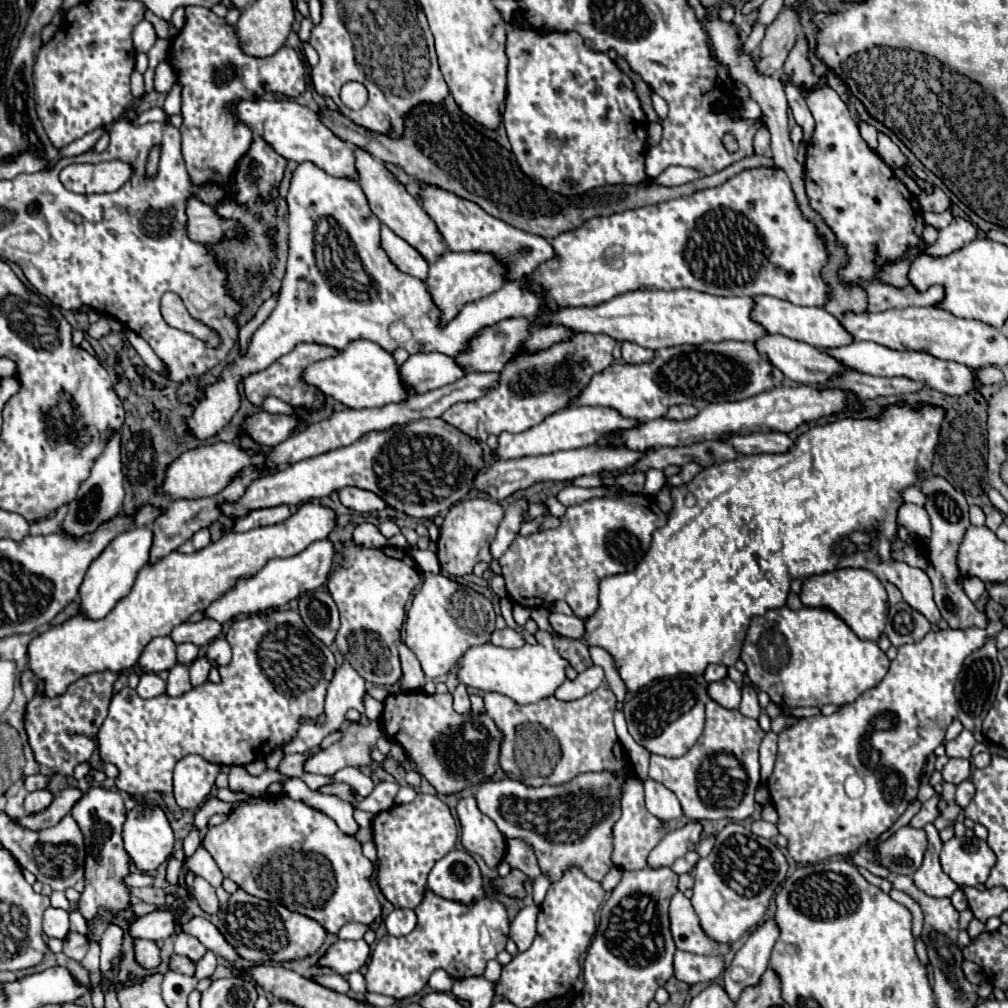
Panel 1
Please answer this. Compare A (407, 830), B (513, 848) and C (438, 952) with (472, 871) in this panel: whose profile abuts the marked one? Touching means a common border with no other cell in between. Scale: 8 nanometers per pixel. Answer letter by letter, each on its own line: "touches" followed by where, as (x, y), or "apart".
A: touches (434, 865)
B: apart
C: touches (452, 899)

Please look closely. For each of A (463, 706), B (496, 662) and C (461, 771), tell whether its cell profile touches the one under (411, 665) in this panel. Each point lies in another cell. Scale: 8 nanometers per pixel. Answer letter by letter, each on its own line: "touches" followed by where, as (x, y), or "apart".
A: apart
B: apart
C: touches (412, 691)

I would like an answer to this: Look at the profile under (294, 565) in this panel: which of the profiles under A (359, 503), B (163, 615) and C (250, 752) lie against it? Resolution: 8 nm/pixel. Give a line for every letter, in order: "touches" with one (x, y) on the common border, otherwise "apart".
A: apart
B: touches (261, 569)
C: touches (264, 610)

